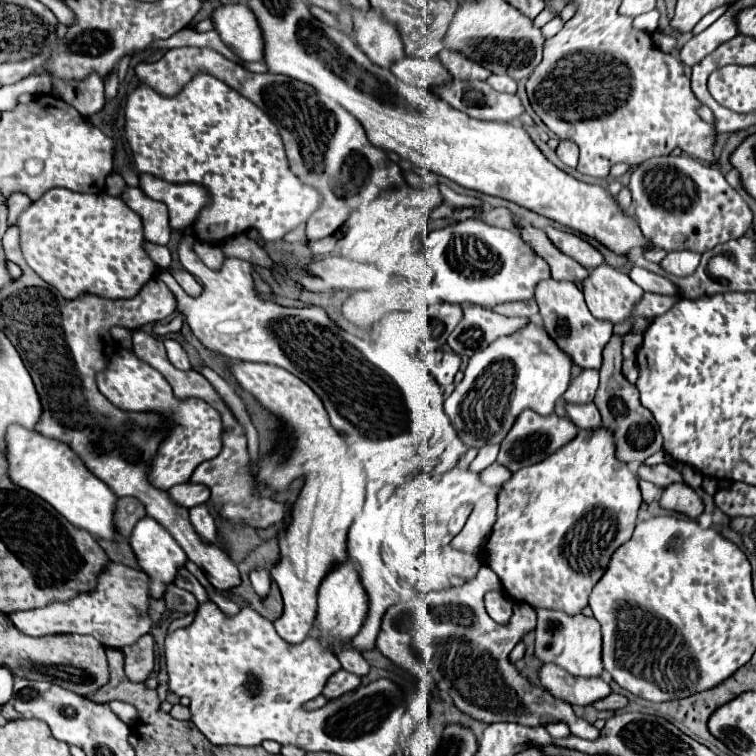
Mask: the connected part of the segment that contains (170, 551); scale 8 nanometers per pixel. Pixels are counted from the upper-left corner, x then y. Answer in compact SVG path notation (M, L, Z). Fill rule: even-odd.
M144 517L142 521L136 523L136 527L130 535L129 543L135 553L139 567L150 577L149 595L155 599L163 598L166 587L170 583L174 583L178 569L182 569L186 565L184 551L172 539L172 535L150 517Z

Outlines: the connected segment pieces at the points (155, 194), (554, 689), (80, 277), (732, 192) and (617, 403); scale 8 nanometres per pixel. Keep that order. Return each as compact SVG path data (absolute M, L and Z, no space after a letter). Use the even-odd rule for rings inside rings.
M148 173L140 175L140 189L150 199L166 203L170 211L170 229L174 231L184 231L210 201L208 191L200 185L174 185Z
M554 663L542 665L538 671L538 677L540 677L542 687L550 695L554 695L556 699L562 699L570 705L586 707L586 705L592 705L598 699L604 699L606 695L610 695L610 685L602 677L592 677L592 679L574 677Z
M50 189L18 215L20 249L26 265L66 299L84 293L106 299L134 297L156 275L156 263L144 249L142 219L122 199Z
M688 155L646 159L632 171L630 191L634 215L644 237L668 253L684 249L704 253L720 243L742 237L752 227L750 207L726 177L716 167L706 167Z
M614 335L612 341L606 345L606 363L602 363L602 369L600 369L600 387L596 391L594 403L602 415L604 427L608 431L612 431L612 435L614 435L616 457L624 463L642 463L650 455L654 455L662 449L662 435L658 431L658 423L650 415L650 411L646 411L642 407L636 385L628 383L620 371L622 369L622 353L620 353L622 341L624 341L622 335Z

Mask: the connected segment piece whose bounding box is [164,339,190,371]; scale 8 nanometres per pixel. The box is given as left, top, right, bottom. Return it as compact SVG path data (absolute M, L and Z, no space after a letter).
M166 339L164 345L166 345L166 353L168 353L170 363L172 363L176 369L188 371L188 369L190 369L190 361L188 361L188 357L186 357L186 351L184 351L176 341L172 341L172 339Z

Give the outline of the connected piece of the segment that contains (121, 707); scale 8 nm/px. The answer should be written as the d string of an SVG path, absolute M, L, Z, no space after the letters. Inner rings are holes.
M110 701L108 705L110 705L110 709L127 725L132 726L136 722L138 713L136 708L132 707L132 705L122 703L122 701Z

